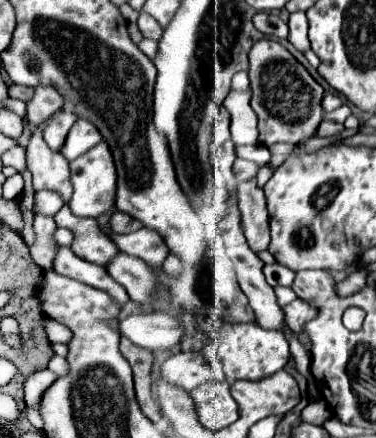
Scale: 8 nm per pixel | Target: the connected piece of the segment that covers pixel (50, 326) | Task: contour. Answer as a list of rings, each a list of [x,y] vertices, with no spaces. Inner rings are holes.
[[[45,320],[45,332],[47,332],[47,338],[49,342],[63,342],[67,344],[71,340],[71,330],[67,330],[65,326],[59,326],[55,320]]]

